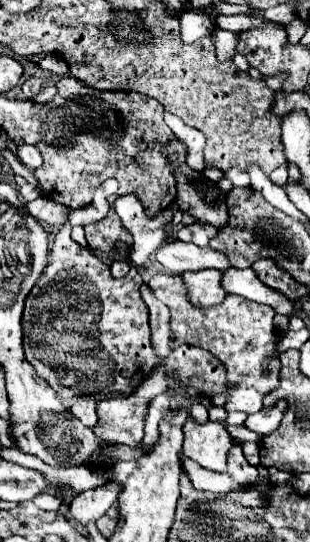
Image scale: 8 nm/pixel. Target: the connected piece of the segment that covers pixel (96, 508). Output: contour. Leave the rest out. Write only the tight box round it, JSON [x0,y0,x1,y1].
[70,481,122,525]

